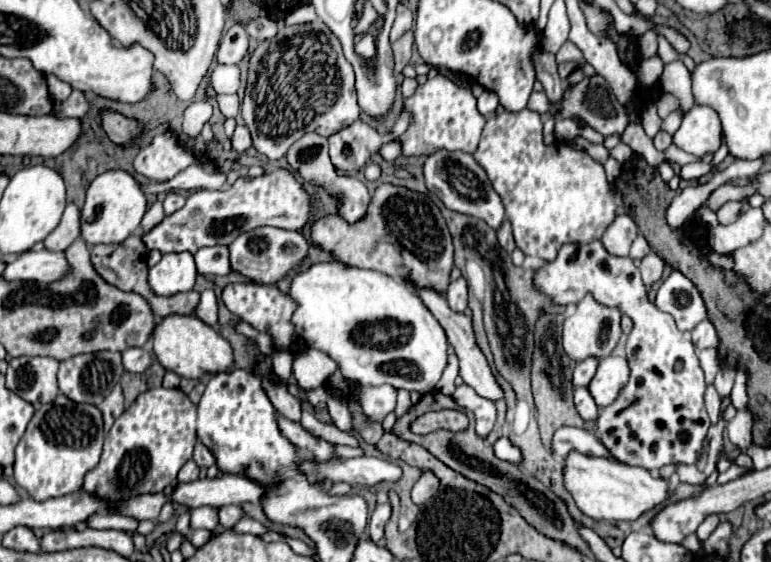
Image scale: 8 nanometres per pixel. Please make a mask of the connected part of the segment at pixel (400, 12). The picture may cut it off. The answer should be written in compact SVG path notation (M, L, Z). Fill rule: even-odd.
M399 4L397 6L397 18L395 18L393 28L391 28L391 42L401 38L407 30L411 30L411 26L413 26L413 12L407 6Z

